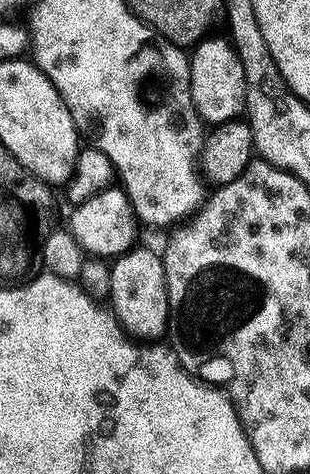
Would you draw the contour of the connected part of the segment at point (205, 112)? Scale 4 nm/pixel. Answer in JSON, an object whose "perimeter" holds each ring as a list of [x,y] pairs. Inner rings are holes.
{"perimeter":[[[215,37],[200,42],[190,55],[193,104],[203,123],[211,128],[240,121],[247,112],[245,68],[232,43],[226,37]]]}

